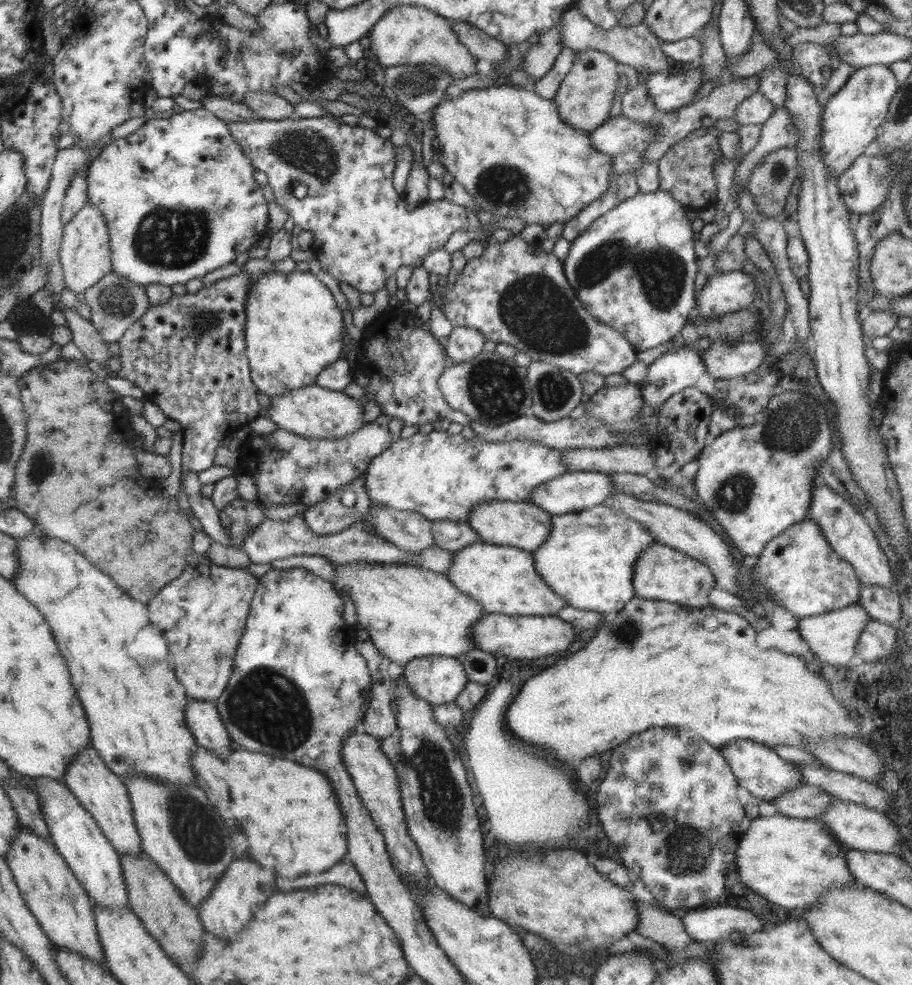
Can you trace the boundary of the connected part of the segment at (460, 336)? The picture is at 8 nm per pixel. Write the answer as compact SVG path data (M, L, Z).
M456 326L452 329L445 347L448 363L458 364L471 360L484 350L484 336L475 328Z

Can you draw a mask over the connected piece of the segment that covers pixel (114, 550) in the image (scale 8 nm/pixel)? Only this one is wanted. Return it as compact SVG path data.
M57 359L51 363L45 363L45 367L30 369L19 378L20 398L24 405L26 415L26 444L22 451L22 458L15 464L14 479L14 509L26 514L30 521L40 529L43 537L50 537L72 545L82 554L92 566L96 566L102 573L107 574L126 594L142 601L147 605L164 585L170 584L187 567L186 557L192 555L192 536L195 534L186 512L177 504L177 500L170 500L168 505L162 494L159 493L162 486L160 482L149 480L141 475L139 464L135 461L133 449L135 448L134 436L136 433L129 426L129 412L123 405L122 396L116 394L106 383L104 378L97 375L78 361L72 359Z

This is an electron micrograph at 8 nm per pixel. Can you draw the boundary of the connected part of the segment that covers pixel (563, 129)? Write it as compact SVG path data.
M491 84L483 90L468 90L460 94L458 98L452 100L440 101L433 108L433 125L436 131L435 146L437 151L437 160L449 170L454 180L459 182L472 198L483 208L488 210L496 217L514 217L527 222L527 224L546 224L550 226L554 222L566 222L575 214L578 214L590 202L599 199L610 186L610 177L613 174L612 155L600 153L598 149L594 149L594 145L590 140L590 133L585 130L578 130L569 124L566 124L560 117L557 111L557 106L554 100L548 101L538 97L538 94L531 88L525 87L508 87L504 84Z

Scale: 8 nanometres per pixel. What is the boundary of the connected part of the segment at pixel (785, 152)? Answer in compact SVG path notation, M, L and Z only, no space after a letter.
M786 147L770 152L762 162L758 162L749 178L748 189L761 215L776 218L785 209L786 198L794 190L801 168L798 166L799 152L794 147Z

